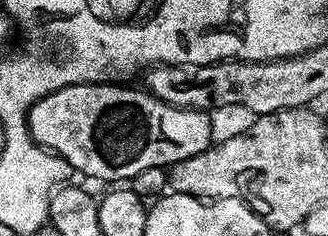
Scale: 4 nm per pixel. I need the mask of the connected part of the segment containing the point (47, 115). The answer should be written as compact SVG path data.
M129 84L69 85L44 95L26 116L30 137L51 153L60 154L75 174L114 181L110 183L129 182L148 167L173 167L211 148L209 112L181 109L156 99L145 88L129 89L126 85Z

